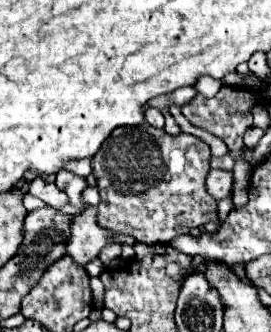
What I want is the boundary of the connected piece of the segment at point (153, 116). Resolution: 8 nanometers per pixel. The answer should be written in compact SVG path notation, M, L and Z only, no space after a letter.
M148 108L146 110L146 122L154 128L164 128L164 116L158 108Z

